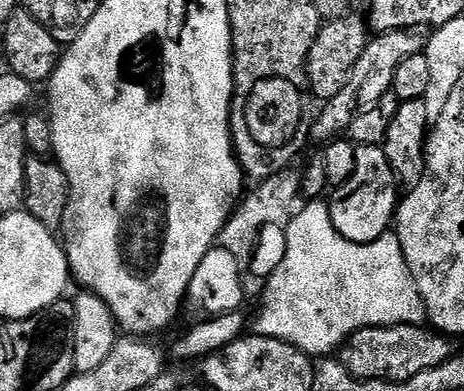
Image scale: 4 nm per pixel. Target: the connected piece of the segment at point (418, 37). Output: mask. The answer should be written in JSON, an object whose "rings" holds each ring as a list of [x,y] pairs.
{"rings":[[[402,28],[392,32],[380,32],[372,35],[367,41],[365,50],[361,50],[361,58],[353,62],[353,70],[349,70],[349,78],[345,86],[331,100],[322,105],[323,113],[314,117],[311,125],[311,136],[314,139],[330,142],[340,134],[346,133],[349,122],[353,122],[356,112],[368,108],[377,98],[391,91],[393,74],[405,58],[422,56],[427,51],[427,38],[429,32],[425,28]]]}

